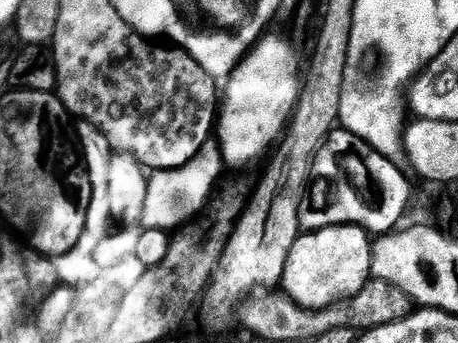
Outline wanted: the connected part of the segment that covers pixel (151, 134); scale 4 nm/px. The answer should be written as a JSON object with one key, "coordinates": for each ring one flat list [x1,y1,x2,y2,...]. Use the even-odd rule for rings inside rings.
{"coordinates":[[95,33,95,49,93,49,93,55,89,59,83,59,79,61,79,69,75,73,60,73,57,76,57,94,63,103,67,107,68,111,72,113,78,113,78,111,84,111,83,115,87,116,90,120,95,122,99,128,101,128,104,134,108,134,111,131,119,131,121,129,121,123,129,123,131,125,131,152,134,153,141,161,143,166,147,169,152,167,160,167,163,173,174,171,175,168,183,167,187,165,191,160,196,158,196,155,191,151,191,145,202,145,206,148,209,143,209,137,213,135,213,132,217,127,217,112,221,107,221,87,215,84,216,76,212,72,208,71,194,55,191,54,190,50,184,49,183,51,179,48,179,45,167,45,171,47,154,47,150,38,144,37,141,41,141,53,145,57,145,67,133,67,133,59,119,59,119,55,115,55,115,51,111,51,111,47,107,47,107,33],[135,127,139,127,139,147,135,150]]}

